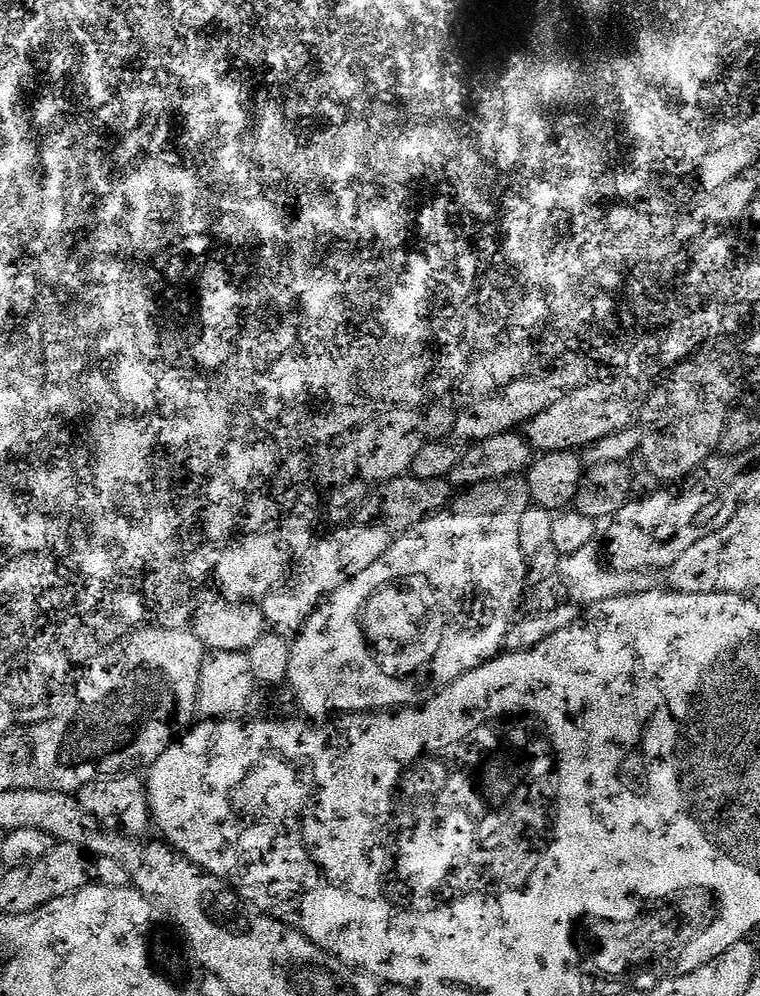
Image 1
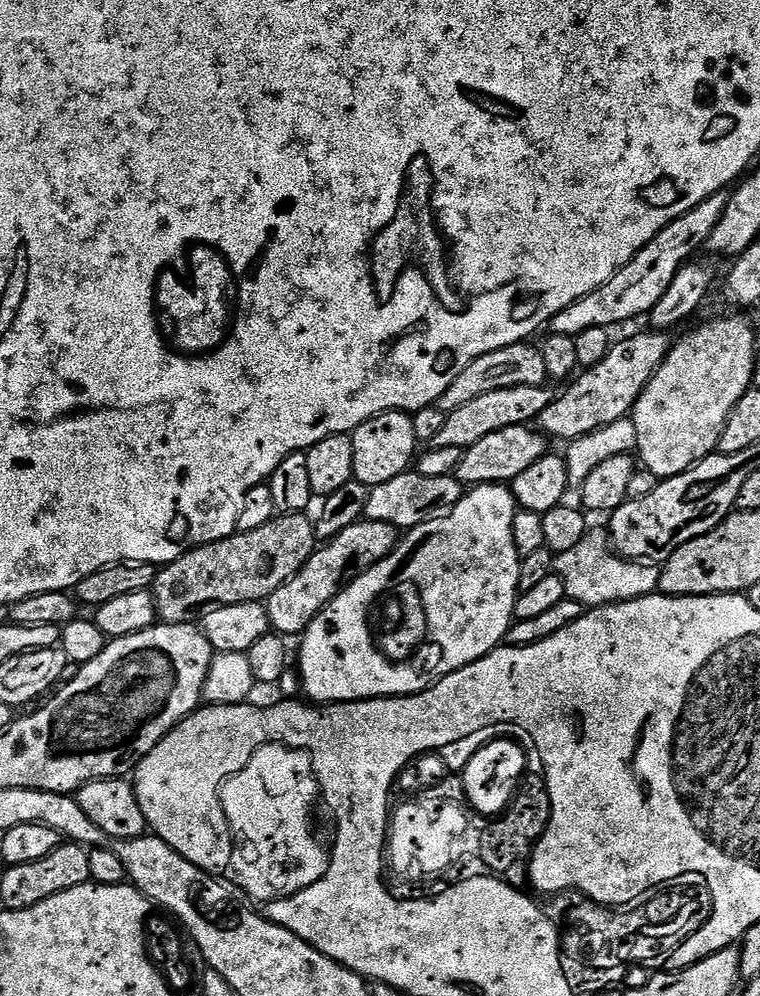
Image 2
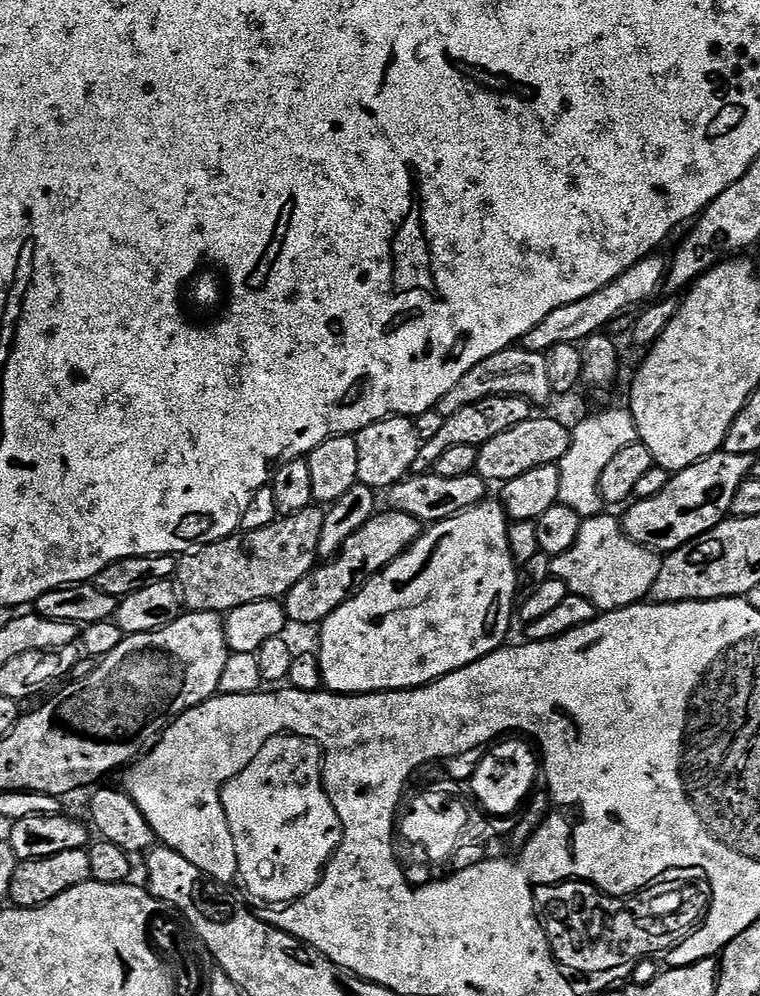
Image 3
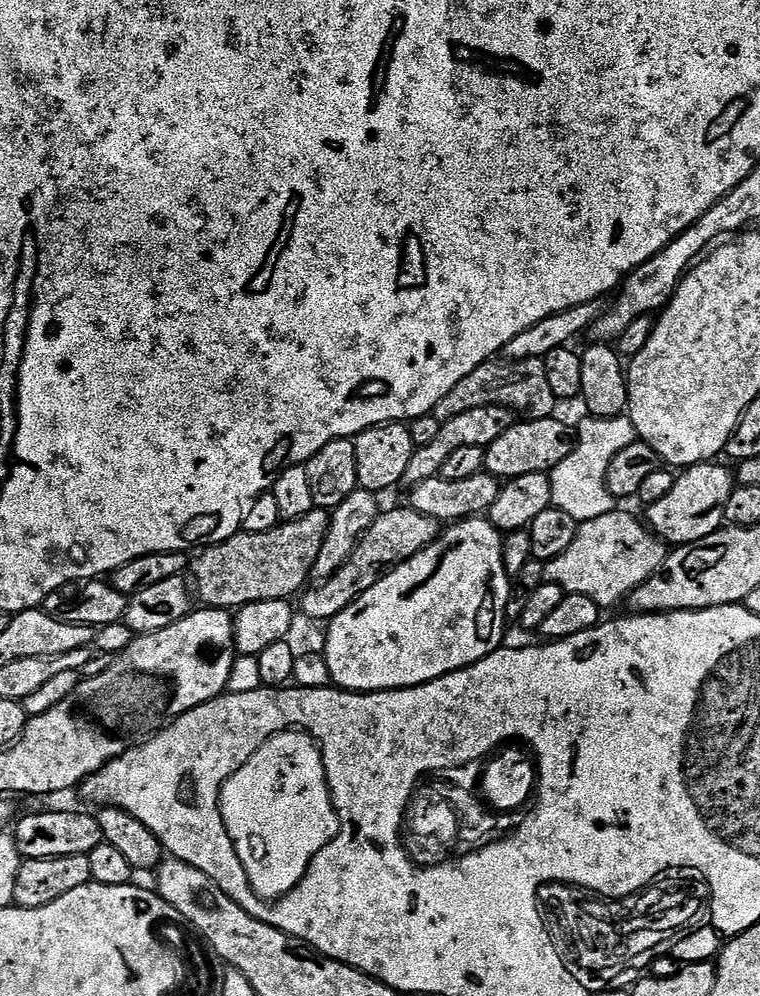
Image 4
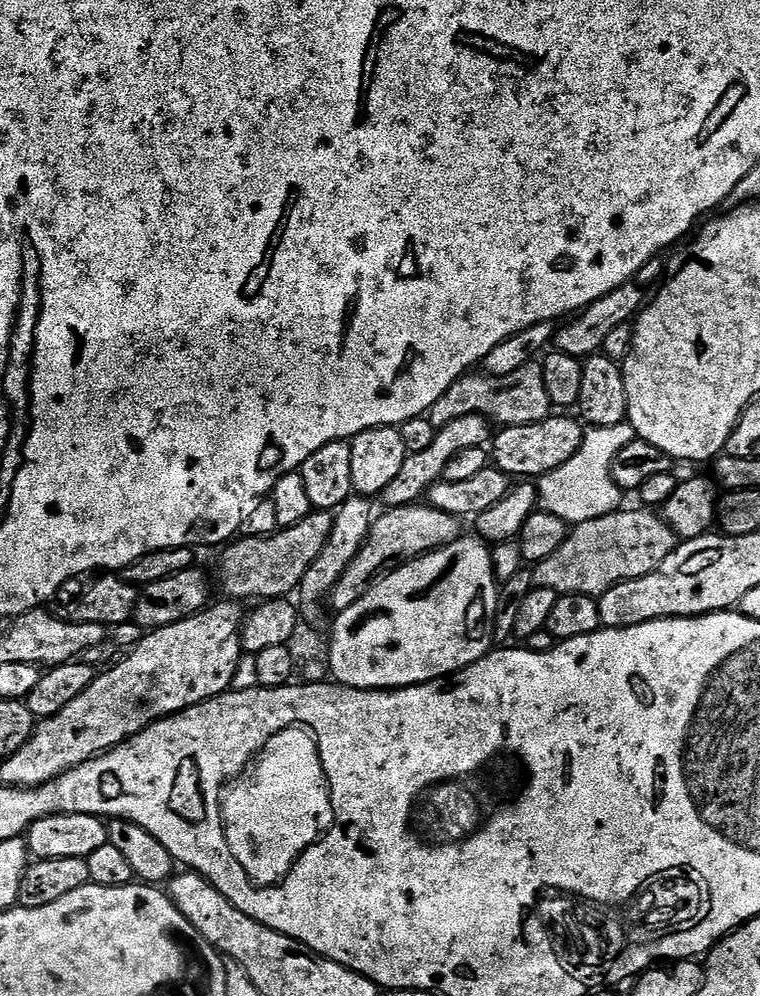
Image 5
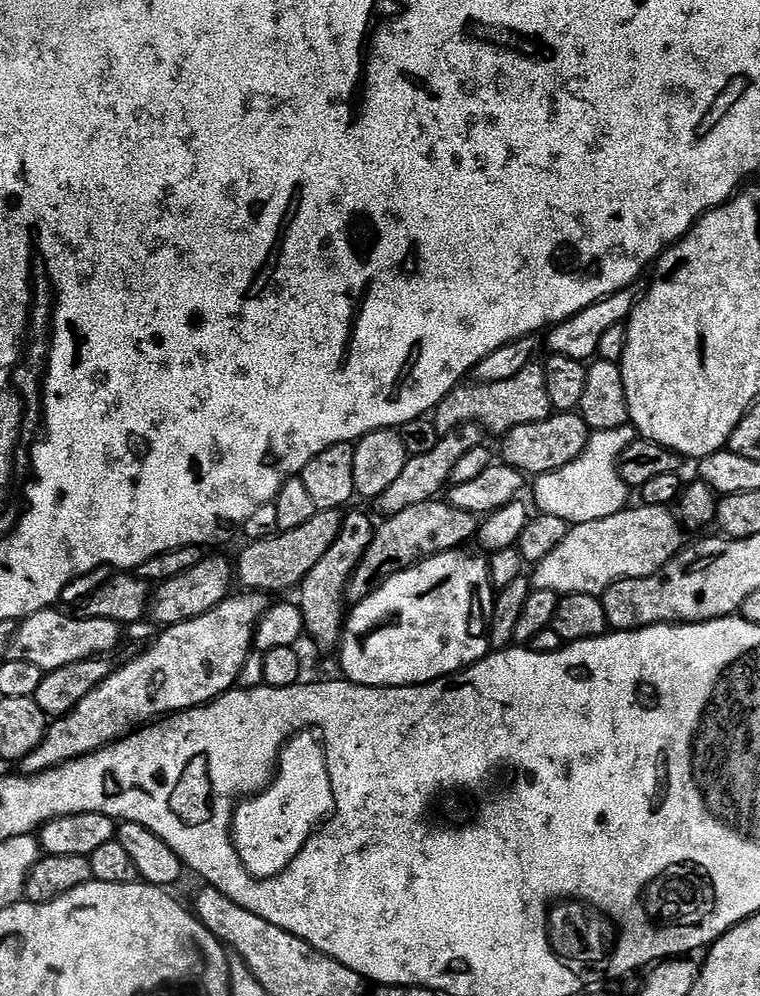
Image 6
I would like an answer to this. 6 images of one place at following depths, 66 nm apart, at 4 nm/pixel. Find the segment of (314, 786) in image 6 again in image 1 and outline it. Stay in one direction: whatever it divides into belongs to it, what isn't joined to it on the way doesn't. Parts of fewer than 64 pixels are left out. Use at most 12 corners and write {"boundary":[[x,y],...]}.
{"boundary":[[259,757],[233,793],[236,889],[260,908],[322,882],[311,771]]}

